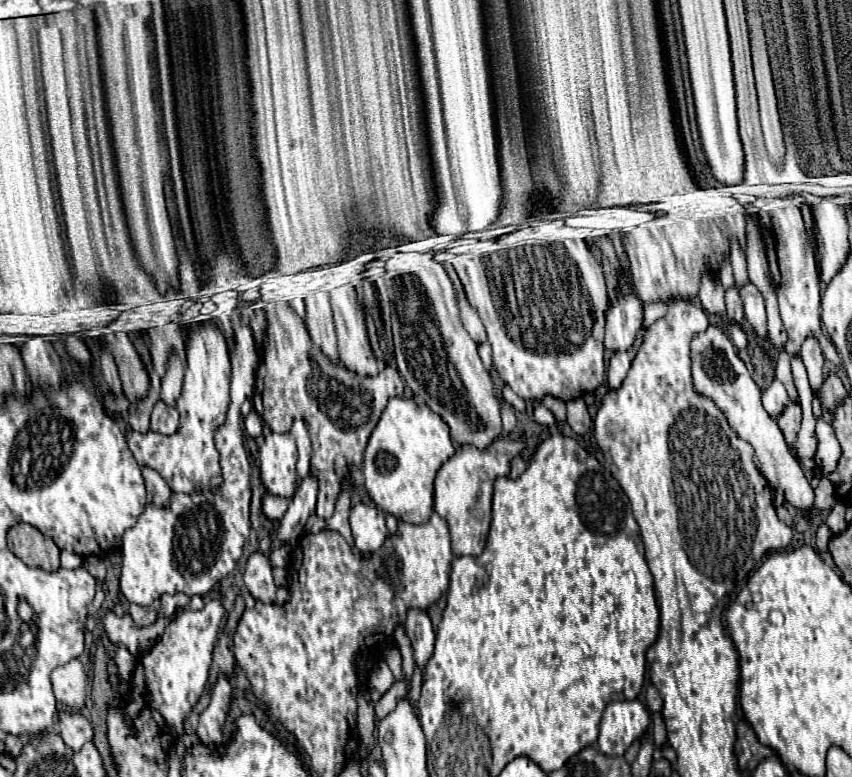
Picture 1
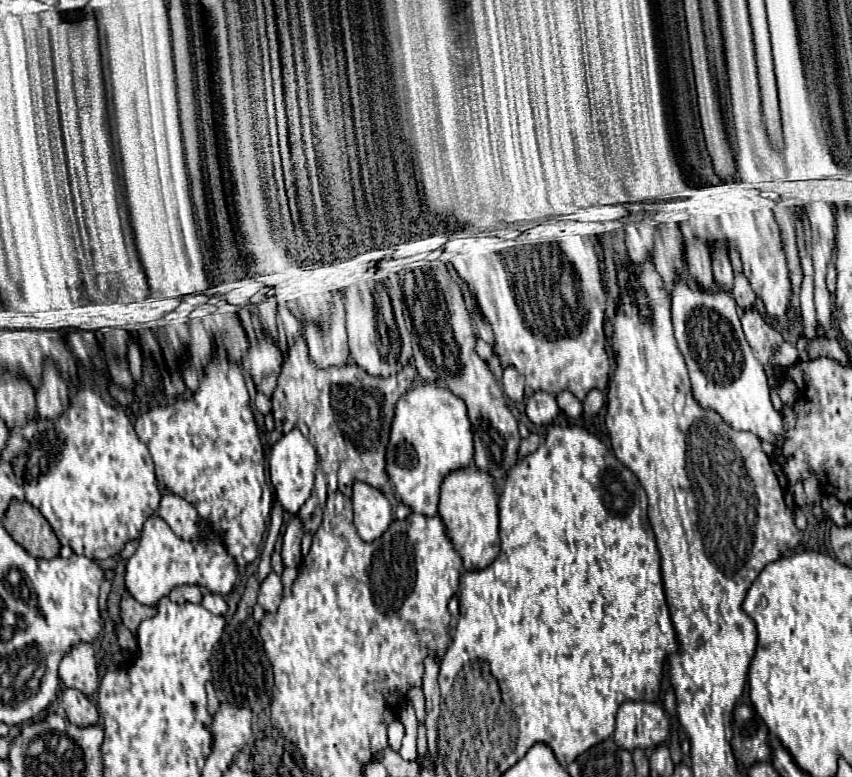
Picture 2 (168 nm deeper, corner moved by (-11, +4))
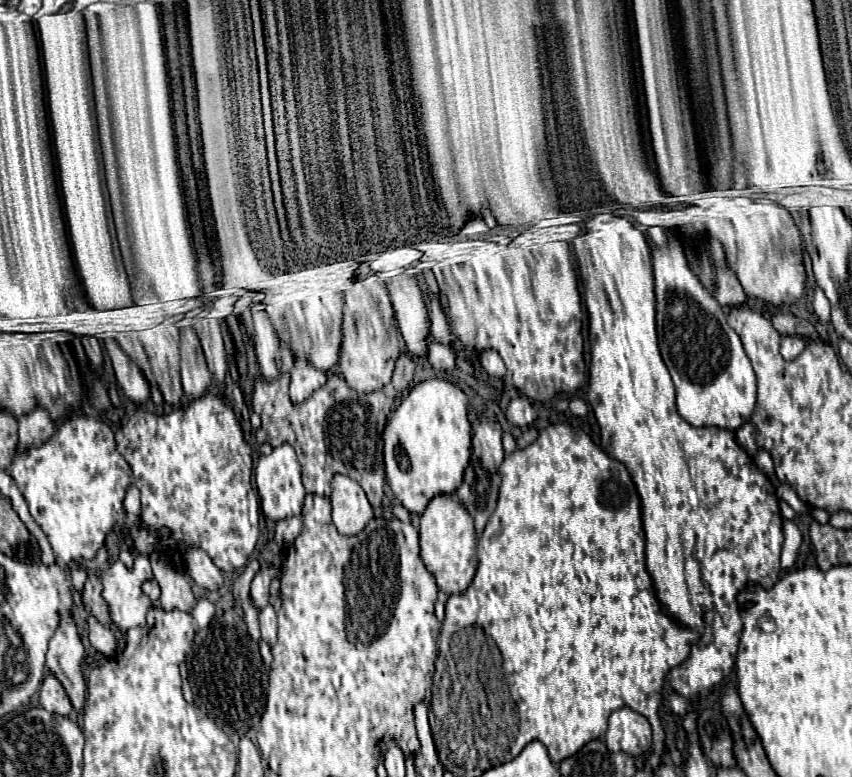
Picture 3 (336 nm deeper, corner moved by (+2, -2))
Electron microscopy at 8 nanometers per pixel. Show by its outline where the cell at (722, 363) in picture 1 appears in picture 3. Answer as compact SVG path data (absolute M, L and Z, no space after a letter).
M669 236L665 248L653 248L655 296L657 296L657 334L663 362L673 378L677 390L677 410L693 426L715 426L725 430L739 430L751 420L757 398L757 382L739 336L729 328L725 314L717 300L703 288L699 278L689 270L683 248L675 236Z

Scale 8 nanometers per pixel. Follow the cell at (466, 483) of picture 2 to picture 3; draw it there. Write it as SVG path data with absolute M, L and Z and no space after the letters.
M437 494L425 512L421 514L419 524L419 542L421 542L421 558L429 572L433 572L437 584L447 594L463 592L475 572L477 572L477 532L469 510L455 498L455 494Z

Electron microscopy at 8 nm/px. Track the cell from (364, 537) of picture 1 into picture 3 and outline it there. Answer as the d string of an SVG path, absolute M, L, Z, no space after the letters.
M337 474L333 478L331 504L333 504L333 524L339 534L345 536L359 534L373 518L373 508L363 488L347 476Z

